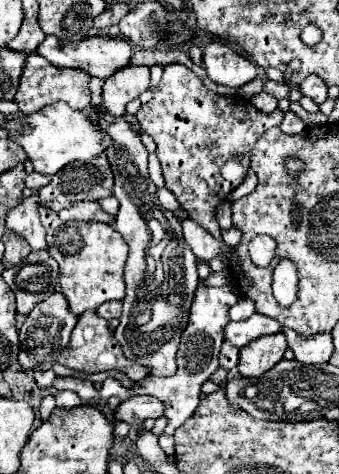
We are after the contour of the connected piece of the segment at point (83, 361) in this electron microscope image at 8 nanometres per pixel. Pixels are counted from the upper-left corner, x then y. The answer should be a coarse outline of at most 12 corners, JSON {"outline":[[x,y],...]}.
{"outline":[[84,312],[58,364],[134,382],[150,368],[130,362],[96,312]]}

